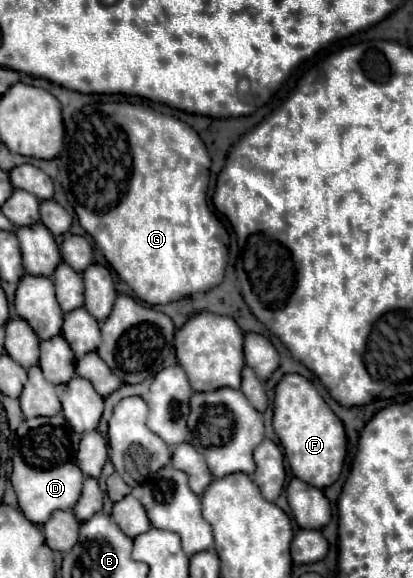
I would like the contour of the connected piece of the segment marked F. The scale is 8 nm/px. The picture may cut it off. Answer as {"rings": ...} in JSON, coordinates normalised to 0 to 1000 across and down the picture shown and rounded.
{"rings":[[[688,649],[663,676],[663,746],[678,756],[707,818],[770,846],[799,843],[823,825],[838,791],[838,749],[828,728],[731,649]]]}

